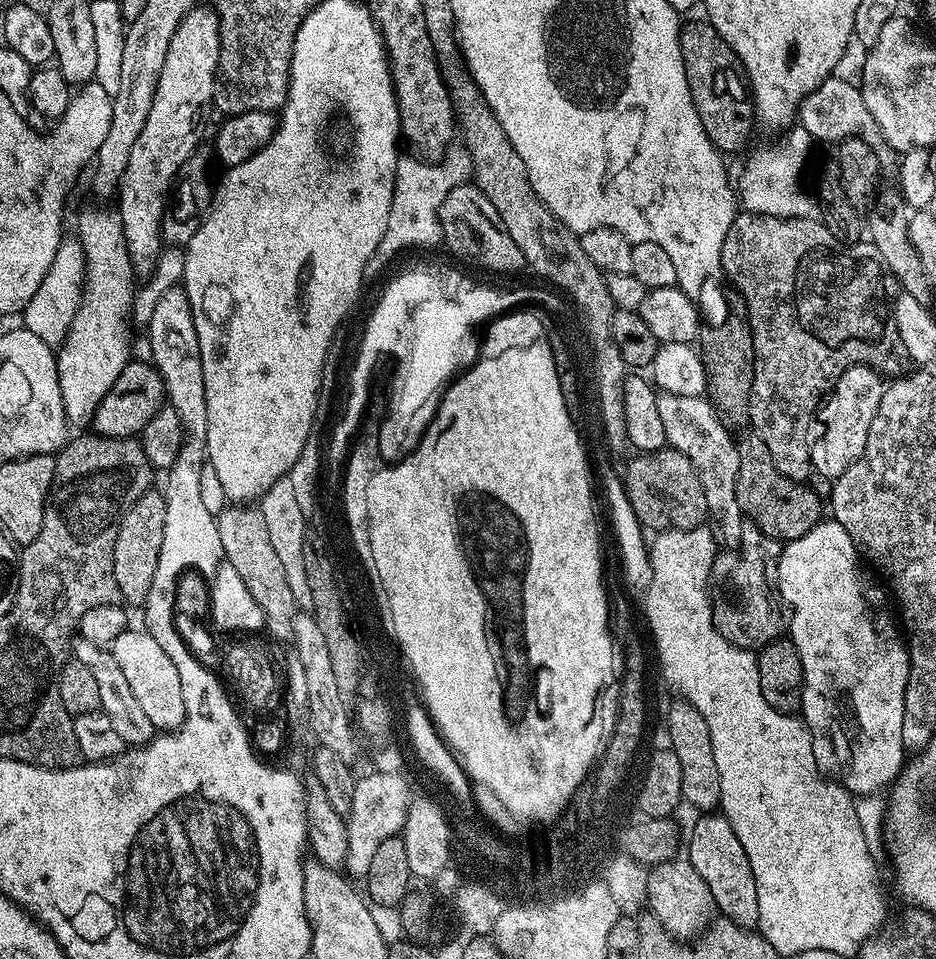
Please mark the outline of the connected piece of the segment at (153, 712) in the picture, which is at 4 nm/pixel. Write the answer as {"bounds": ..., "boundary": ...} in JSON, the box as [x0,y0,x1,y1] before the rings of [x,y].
{"bounds":[110,630,186,733],"boundary":[[[126,630],[118,634],[118,638],[110,646],[112,656],[122,669],[122,675],[130,685],[131,693],[138,698],[139,705],[150,718],[154,728],[161,733],[175,732],[184,723],[186,714],[182,686],[178,678],[178,666],[170,662],[170,654],[166,654],[166,650],[162,650],[162,646],[154,642],[154,638],[147,630],[132,631]]]}

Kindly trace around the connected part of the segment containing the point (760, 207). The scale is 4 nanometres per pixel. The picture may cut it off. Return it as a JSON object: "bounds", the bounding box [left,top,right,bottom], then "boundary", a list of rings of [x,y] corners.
{"bounds":[736,126,819,219],"boundary":[[[799,126],[790,128],[785,136],[784,142],[758,150],[749,158],[739,180],[736,180],[739,203],[745,211],[763,216],[815,219],[819,215],[819,205],[815,195],[804,188],[802,176],[816,141],[805,128]]]}

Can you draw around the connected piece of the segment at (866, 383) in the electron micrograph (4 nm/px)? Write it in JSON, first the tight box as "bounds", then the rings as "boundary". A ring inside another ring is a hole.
{"bounds":[811,364,886,482],"boundary":[[[855,364],[847,368],[832,387],[822,407],[818,412],[818,424],[824,429],[820,437],[811,441],[812,445],[812,471],[818,477],[825,476],[828,482],[834,482],[866,450],[866,438],[870,434],[870,426],[874,422],[874,414],[878,414],[878,406],[882,402],[882,394],[886,387],[883,380],[875,372],[872,364]]]}

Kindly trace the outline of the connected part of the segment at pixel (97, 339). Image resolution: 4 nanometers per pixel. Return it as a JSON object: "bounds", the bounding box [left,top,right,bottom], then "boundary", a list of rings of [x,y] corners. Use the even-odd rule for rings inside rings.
{"bounds":[56,208,134,426],"boundary":[[[100,208],[86,209],[76,220],[76,232],[84,246],[84,286],[74,322],[64,343],[59,345],[56,362],[67,423],[88,426],[98,410],[98,402],[106,398],[106,390],[114,386],[130,359],[132,336],[128,333],[128,316],[130,320],[134,312],[134,269],[124,227],[113,213],[111,216]]]}

